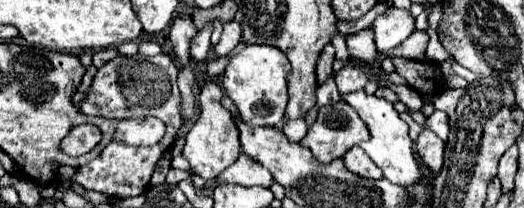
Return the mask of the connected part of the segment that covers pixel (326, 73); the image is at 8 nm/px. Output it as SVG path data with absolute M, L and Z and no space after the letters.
M327 44L321 54L319 54L319 60L317 60L317 68L315 68L315 74L317 74L317 82L323 84L331 74L333 74L333 60L335 60L335 48L331 44Z

